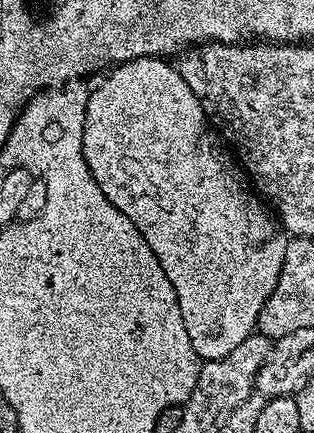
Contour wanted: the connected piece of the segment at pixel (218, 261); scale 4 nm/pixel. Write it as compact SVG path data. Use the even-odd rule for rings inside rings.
M140 57L127 63L119 63L109 73L103 74L98 83L98 88L93 88L88 97L86 116L84 117L84 161L96 177L96 185L100 185L100 193L108 197L112 205L116 205L117 211L124 213L136 229L148 241L148 249L156 253L156 261L160 261L160 269L168 273L168 281L172 281L172 289L176 289L176 301L180 305L180 317L184 317L184 329L188 329L188 341L192 341L192 349L196 349L199 360L219 359L228 357L244 337L255 334L258 324L260 309L264 307L264 301L272 297L272 289L276 289L280 269L284 265L287 232L277 218L268 210L267 204L256 194L247 174L242 170L237 159L224 146L223 140L217 131L210 125L196 93L188 89L188 81L179 73L173 62L162 57Z

